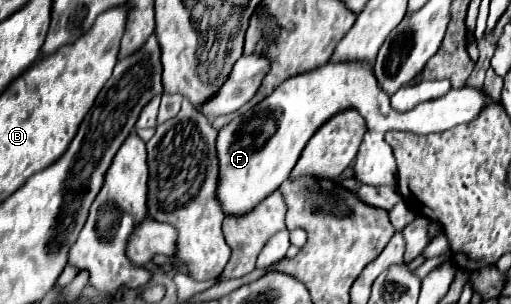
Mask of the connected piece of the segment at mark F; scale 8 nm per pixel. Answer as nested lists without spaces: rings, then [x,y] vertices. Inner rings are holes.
[[[343,61],[325,63],[303,75],[295,75],[281,83],[269,97],[249,109],[245,115],[233,119],[219,131],[217,155],[219,155],[219,187],[217,197],[223,213],[243,215],[259,205],[267,195],[279,189],[295,167],[303,147],[315,135],[315,131],[345,109],[357,109],[367,121],[367,131],[356,155],[354,166],[357,181],[365,185],[395,185],[395,159],[391,147],[383,135],[393,129],[411,131],[419,135],[447,131],[455,125],[473,121],[487,103],[487,95],[473,87],[451,89],[439,99],[425,101],[409,113],[391,109],[389,95],[379,87],[373,67],[367,61]]]

